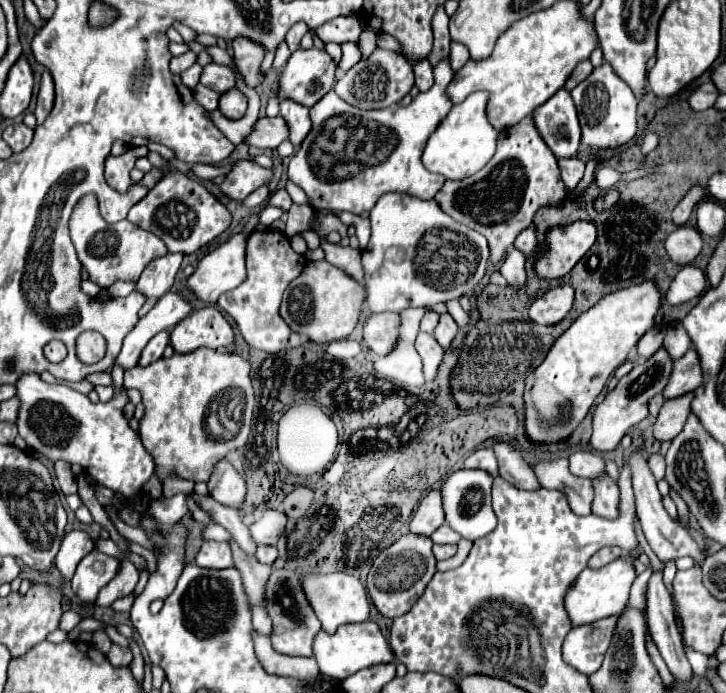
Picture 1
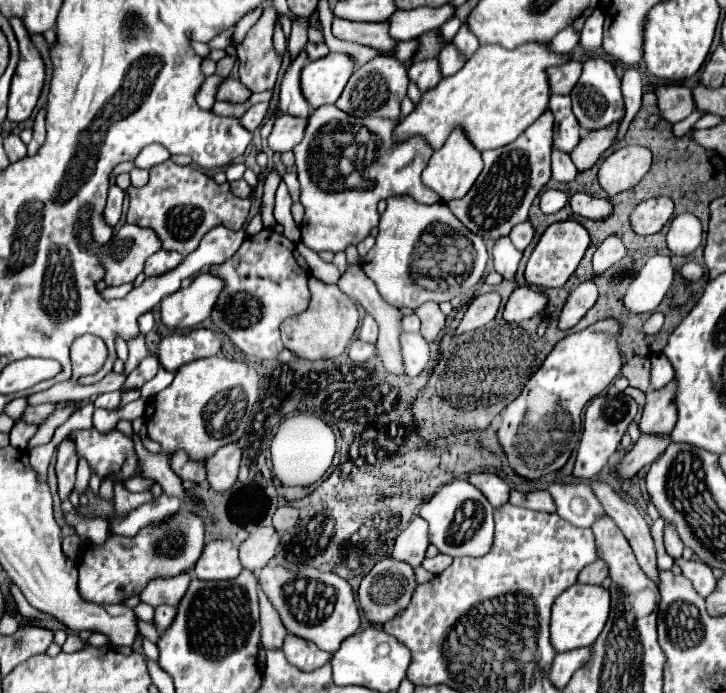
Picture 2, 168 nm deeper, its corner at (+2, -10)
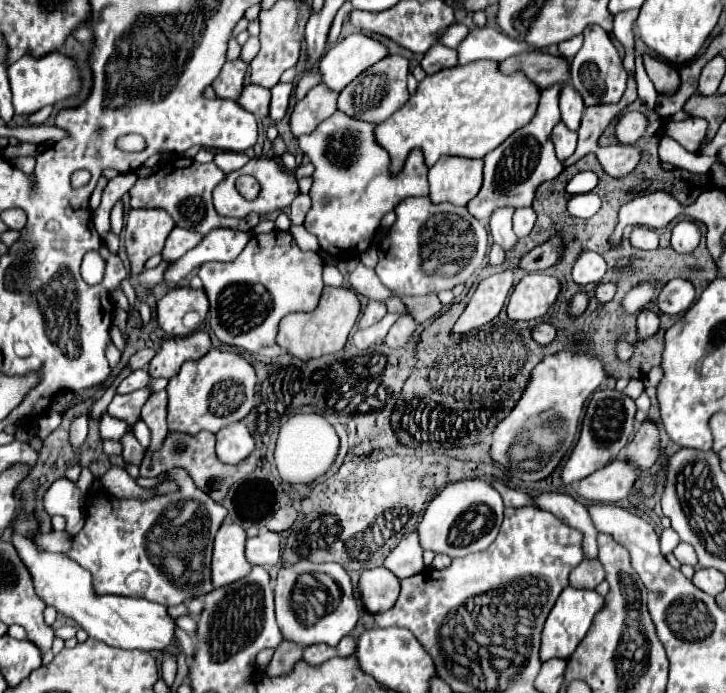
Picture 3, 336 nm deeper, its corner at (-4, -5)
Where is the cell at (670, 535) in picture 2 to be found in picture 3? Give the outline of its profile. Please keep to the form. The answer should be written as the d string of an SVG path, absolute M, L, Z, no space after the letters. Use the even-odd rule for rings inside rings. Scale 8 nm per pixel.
M679 543L677 549L673 551L673 555L675 555L681 563L689 563L689 565L697 567L697 555L695 555L695 549L693 549L689 543Z

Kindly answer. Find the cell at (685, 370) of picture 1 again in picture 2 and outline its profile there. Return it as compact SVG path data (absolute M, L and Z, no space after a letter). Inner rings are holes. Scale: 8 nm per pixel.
M669 382L661 390L647 390L645 394L645 408L639 420L639 432L651 436L669 436L675 420L677 408L673 404L675 396L675 382Z

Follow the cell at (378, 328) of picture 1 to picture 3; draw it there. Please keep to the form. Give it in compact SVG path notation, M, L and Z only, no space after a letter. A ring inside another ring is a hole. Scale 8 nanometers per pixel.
M369 301L369 303L367 303L367 307L363 309L361 317L359 317L359 327L361 327L361 329L371 327L373 323L381 321L381 319L385 317L385 313L387 313L385 303L381 303L381 301Z

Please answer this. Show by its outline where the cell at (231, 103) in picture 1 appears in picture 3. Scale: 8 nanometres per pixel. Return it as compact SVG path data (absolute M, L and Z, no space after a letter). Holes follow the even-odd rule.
M277 83L271 89L271 105L269 105L269 115L267 115L271 121L283 119L283 115L287 111L287 105L289 105L291 91L293 91L291 83Z

